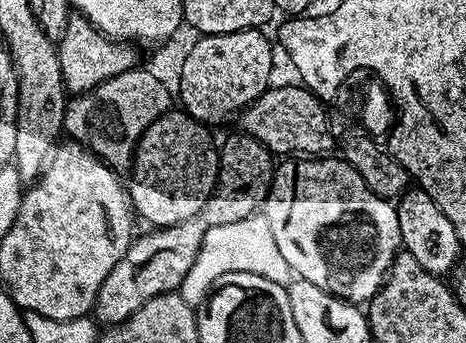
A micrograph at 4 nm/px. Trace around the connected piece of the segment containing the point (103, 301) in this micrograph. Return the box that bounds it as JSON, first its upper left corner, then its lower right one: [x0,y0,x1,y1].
[93,131,273,327]

